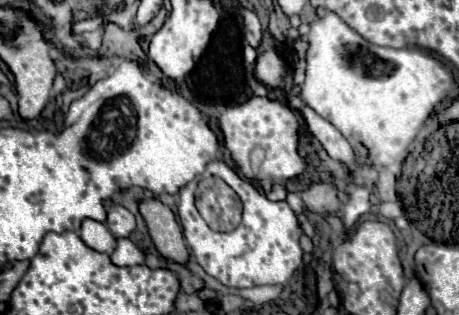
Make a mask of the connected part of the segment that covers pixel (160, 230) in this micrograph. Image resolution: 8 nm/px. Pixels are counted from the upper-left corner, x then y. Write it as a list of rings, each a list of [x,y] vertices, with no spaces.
[[[144,198],[138,202],[138,210],[146,222],[150,238],[162,258],[178,264],[188,264],[190,254],[184,244],[182,230],[174,212],[158,198]]]

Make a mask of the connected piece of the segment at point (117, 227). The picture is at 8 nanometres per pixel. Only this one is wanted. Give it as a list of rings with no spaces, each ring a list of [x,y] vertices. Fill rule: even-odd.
[[[108,202],[106,212],[108,212],[106,226],[114,236],[118,236],[118,238],[124,236],[126,238],[136,228],[136,218],[124,206],[120,206],[116,202]]]

